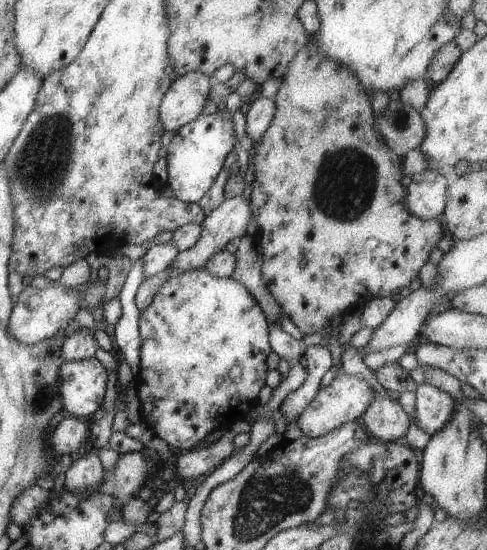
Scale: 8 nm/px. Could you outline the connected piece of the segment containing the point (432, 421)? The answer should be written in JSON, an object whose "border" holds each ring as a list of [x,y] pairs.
{"border":[[[424,383],[416,390],[416,411],[414,421],[416,425],[426,431],[431,437],[434,433],[441,431],[456,413],[456,400],[446,391]]]}

